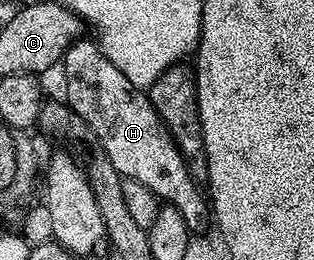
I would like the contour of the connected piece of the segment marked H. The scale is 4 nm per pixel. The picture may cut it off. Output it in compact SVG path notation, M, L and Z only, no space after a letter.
M86 38L77 39L62 57L60 72L66 78L64 102L94 130L119 175L140 181L163 204L175 207L192 233L202 233L212 223L207 196L203 188L198 188L199 180L190 175L149 94L133 87L128 77L108 61L97 42Z

